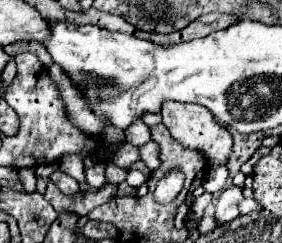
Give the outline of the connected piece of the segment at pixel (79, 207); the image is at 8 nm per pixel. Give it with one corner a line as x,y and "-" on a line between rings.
49,182
47,184
47,192
45,192
45,198
51,202
51,206
61,212
61,210
69,210
69,212
75,212
79,216
85,216
89,214
93,208
105,204
111,200
111,196
116,196
117,186
115,184
107,184
95,192
87,190
87,192
79,192
75,195
65,195
63,192
59,192
59,188

